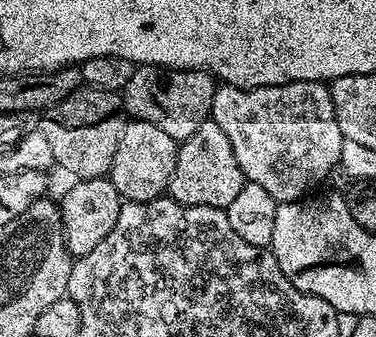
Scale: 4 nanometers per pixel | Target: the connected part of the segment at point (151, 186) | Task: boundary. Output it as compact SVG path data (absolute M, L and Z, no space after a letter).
M126 121L107 177L126 202L150 202L160 198L168 191L171 172L175 172L178 145L178 139L167 136L167 132L163 132L163 128L155 128L155 124Z

